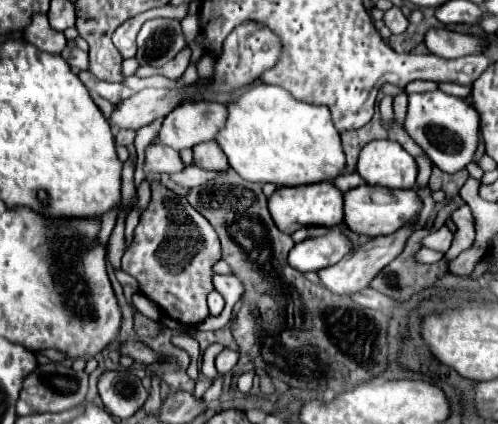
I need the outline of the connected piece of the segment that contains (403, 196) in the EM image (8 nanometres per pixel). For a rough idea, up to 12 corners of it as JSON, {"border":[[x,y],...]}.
{"border":[[361,184],[345,192],[345,224],[395,234],[423,208],[415,190]]}

